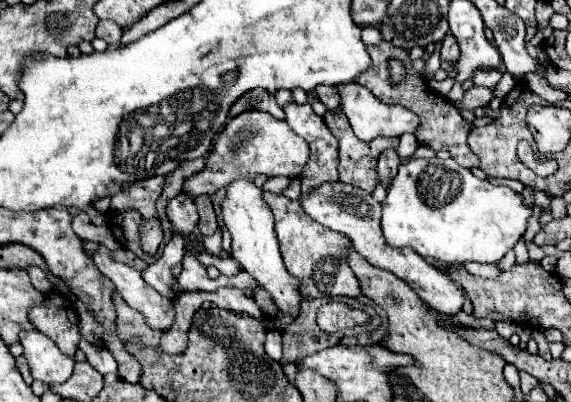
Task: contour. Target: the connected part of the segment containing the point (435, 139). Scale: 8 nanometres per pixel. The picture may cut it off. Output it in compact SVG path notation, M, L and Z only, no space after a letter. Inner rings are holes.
M388 42L380 44L378 48L368 48L368 54L372 58L372 66L368 72L360 74L358 76L358 84L366 86L378 100L382 100L384 104L400 104L412 112L418 114L420 118L420 126L416 130L416 138L422 146L426 148L432 148L432 150L448 150L452 154L452 158L460 164L460 166L466 166L466 168L478 168L480 166L480 158L470 150L468 146L468 134L472 130L472 124L468 124L462 116L460 116L460 110L448 102L446 98L438 96L438 94L432 94L426 86L426 82L418 76L416 70L412 70L410 66L412 61L407 51L402 48L392 46ZM390 58L398 58L404 63L406 68L406 76L400 80L400 82L392 82L390 80L390 74L388 74L388 64L390 64Z

